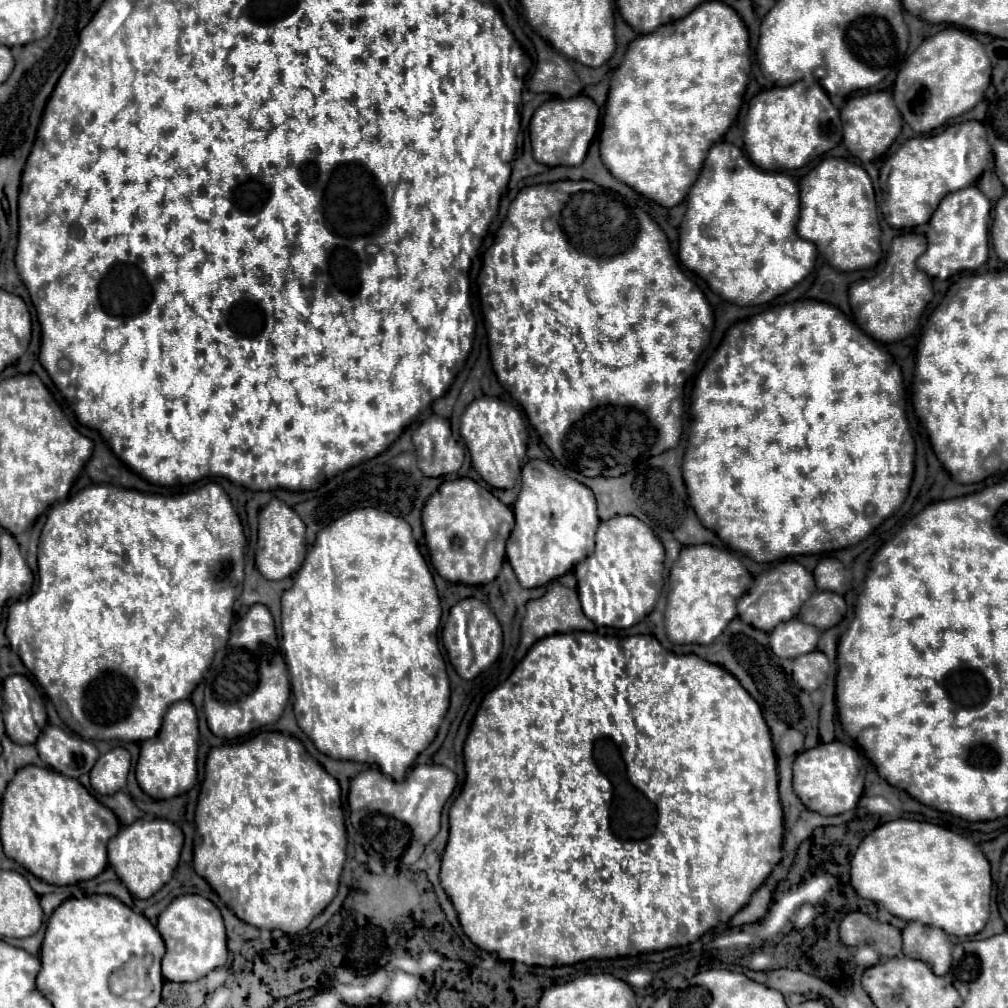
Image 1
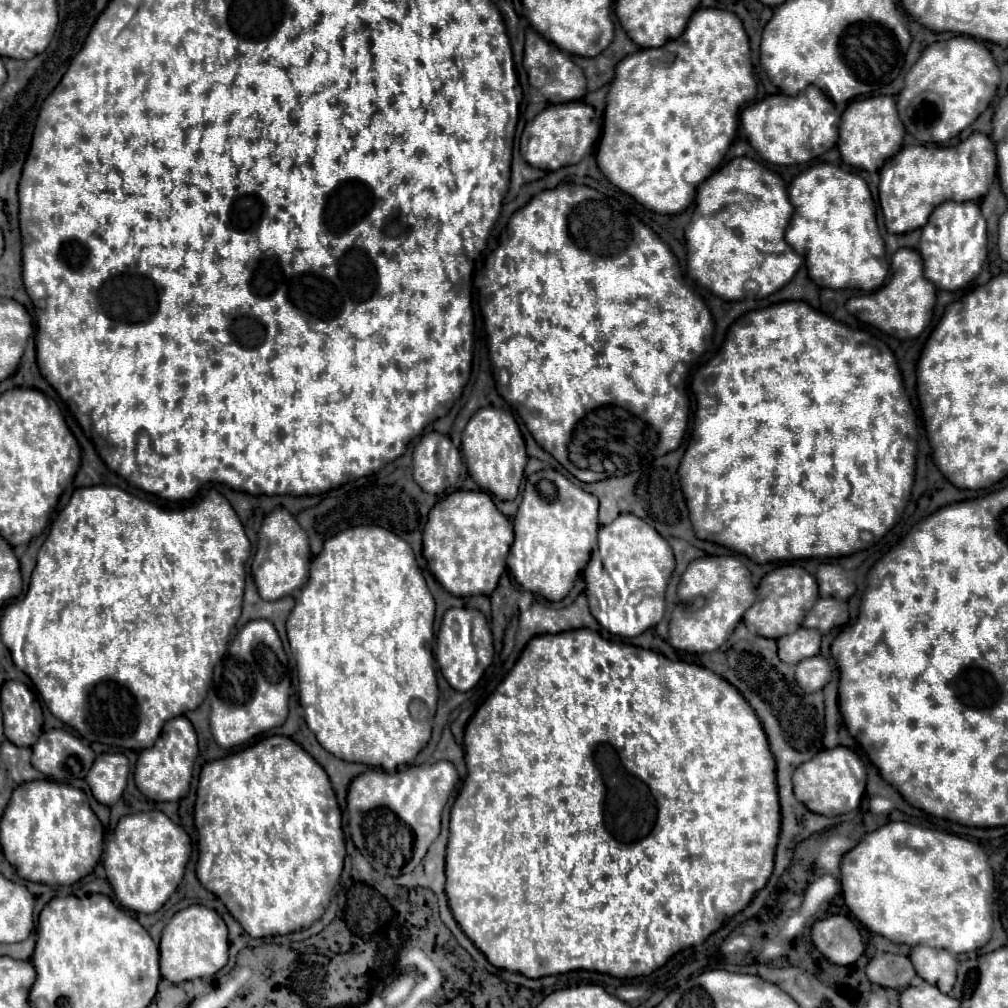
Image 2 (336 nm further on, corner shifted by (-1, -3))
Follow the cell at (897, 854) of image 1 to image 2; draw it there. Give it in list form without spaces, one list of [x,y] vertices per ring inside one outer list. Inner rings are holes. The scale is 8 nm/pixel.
[[[894,821],[868,833],[854,849],[842,857],[842,893],[844,901],[856,919],[870,931],[882,937],[906,943],[928,943],[930,947],[944,947],[958,955],[984,947],[992,935],[992,893],[994,873],[986,853],[952,833],[924,829],[912,823]]]

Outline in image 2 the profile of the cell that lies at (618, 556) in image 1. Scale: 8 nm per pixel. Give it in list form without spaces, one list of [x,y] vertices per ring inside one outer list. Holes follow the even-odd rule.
[[[626,513],[626,515],[618,515],[610,524],[599,523],[596,543],[592,545],[590,559],[576,580],[580,577],[585,579],[590,611],[606,631],[620,635],[620,637],[638,637],[640,633],[650,629],[650,625],[658,625],[662,621],[664,591],[668,587],[668,579],[672,571],[674,571],[674,555],[672,555],[668,541],[642,519]]]

